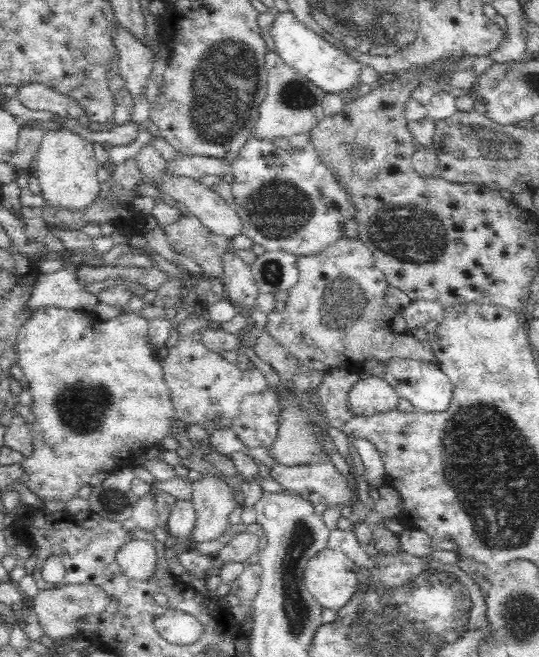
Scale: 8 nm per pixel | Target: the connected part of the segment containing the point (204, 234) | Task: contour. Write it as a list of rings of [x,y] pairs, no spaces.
[[[182,213],[174,222],[164,226],[164,233],[176,253],[191,257],[204,270],[205,278],[223,276],[223,254],[229,248],[226,237],[214,234],[192,213]]]

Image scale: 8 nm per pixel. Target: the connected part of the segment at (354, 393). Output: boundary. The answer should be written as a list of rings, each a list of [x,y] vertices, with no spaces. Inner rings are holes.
[[[360,379],[346,395],[347,405],[358,415],[372,415],[396,409],[401,398],[385,379]]]

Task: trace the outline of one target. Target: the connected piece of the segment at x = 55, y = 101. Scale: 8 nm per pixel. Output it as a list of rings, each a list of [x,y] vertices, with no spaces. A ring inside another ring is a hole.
[[[41,82],[17,87],[19,101],[30,110],[46,110],[58,114],[60,118],[79,120],[84,115],[84,109],[67,94],[62,94]]]

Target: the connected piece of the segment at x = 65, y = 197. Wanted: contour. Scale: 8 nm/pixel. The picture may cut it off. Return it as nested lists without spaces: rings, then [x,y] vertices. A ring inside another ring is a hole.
[[[50,130],[42,134],[39,150],[35,156],[37,169],[34,175],[41,186],[41,195],[47,204],[72,210],[91,209],[100,192],[98,160],[92,142],[82,136],[64,130]]]

